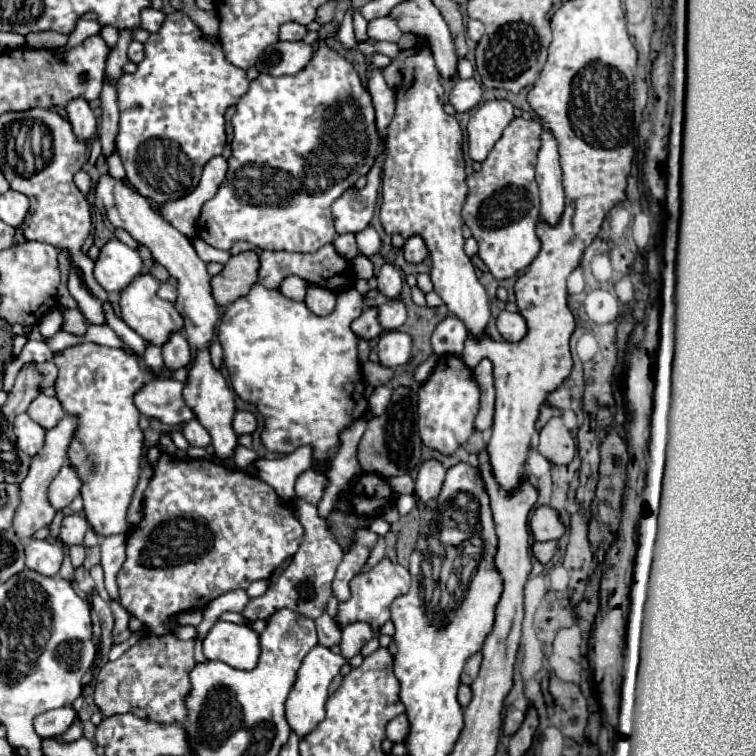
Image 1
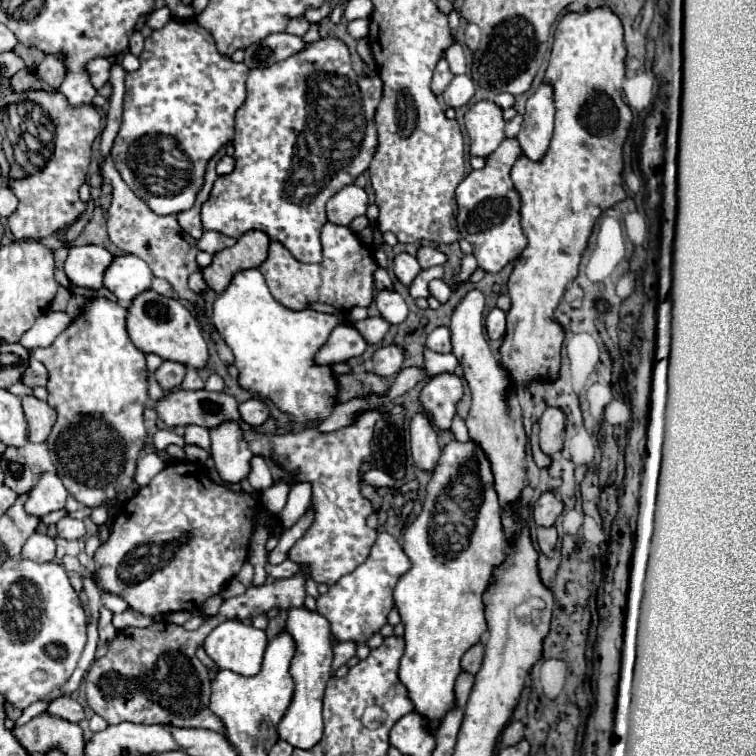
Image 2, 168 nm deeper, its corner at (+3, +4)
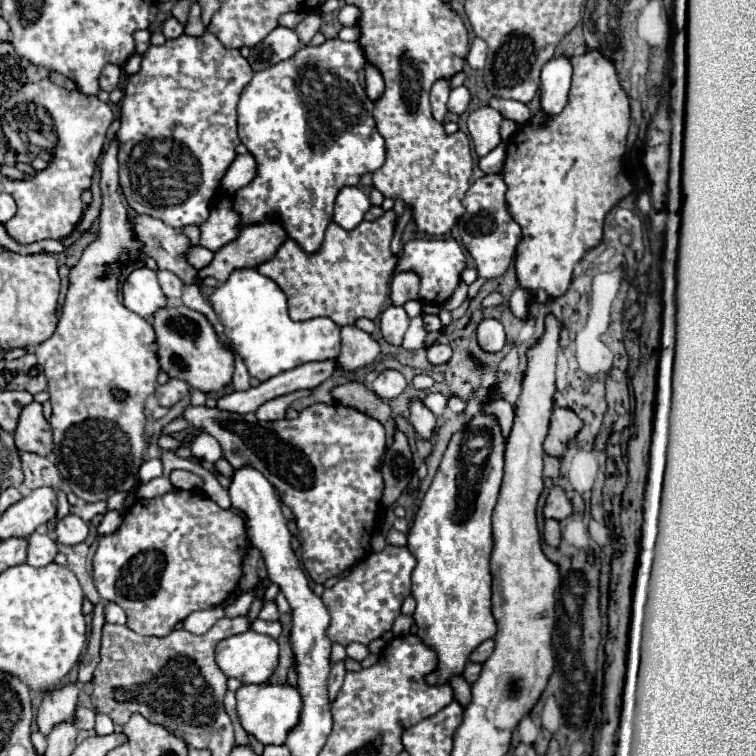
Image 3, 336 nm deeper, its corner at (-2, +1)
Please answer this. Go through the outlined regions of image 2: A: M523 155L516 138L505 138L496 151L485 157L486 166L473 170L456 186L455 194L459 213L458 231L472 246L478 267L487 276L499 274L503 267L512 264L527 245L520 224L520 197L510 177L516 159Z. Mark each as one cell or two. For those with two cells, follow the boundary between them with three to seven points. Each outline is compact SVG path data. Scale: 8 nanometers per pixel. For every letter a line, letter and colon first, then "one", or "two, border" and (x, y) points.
A: one

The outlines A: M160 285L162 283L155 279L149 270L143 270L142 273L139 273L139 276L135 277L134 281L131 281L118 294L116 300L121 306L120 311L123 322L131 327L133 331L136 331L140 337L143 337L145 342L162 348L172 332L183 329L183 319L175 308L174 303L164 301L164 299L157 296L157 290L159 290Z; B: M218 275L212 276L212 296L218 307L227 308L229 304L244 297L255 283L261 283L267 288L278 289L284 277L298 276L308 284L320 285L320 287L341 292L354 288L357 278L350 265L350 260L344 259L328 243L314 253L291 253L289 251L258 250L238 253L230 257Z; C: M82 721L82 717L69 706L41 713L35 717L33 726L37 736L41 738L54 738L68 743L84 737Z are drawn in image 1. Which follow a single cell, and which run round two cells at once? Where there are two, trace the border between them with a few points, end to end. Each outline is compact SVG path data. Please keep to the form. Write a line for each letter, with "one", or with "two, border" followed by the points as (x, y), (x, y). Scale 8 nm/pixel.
A: one
B: two, border (258, 252), (258, 267), (258, 281)
C: two, border (79, 716), (67, 727), (54, 738)

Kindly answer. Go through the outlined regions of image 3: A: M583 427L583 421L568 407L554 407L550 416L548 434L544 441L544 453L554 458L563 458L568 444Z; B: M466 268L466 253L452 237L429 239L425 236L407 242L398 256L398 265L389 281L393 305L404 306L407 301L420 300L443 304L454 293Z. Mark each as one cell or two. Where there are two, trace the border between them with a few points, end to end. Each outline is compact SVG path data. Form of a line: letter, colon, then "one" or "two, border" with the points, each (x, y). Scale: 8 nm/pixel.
A: one
B: two, border (395, 272), (412, 269), (416, 273), (420, 278), (418, 298)

